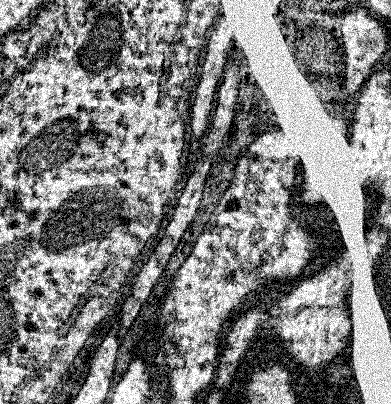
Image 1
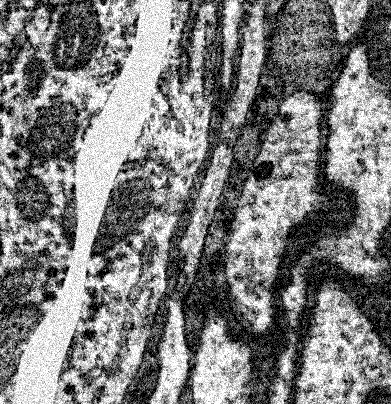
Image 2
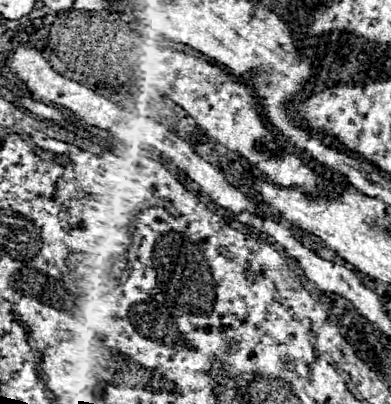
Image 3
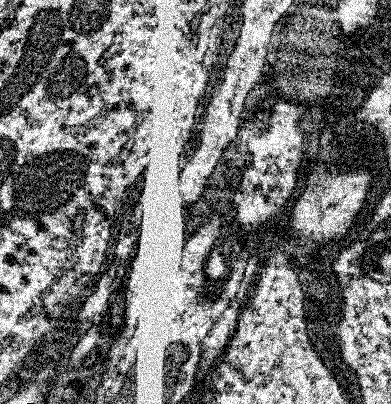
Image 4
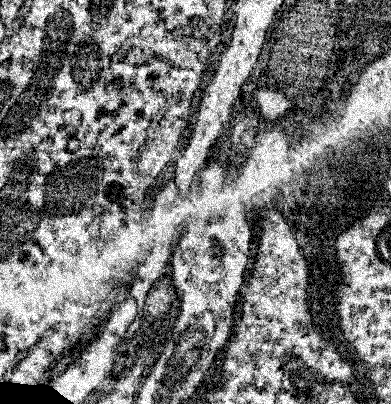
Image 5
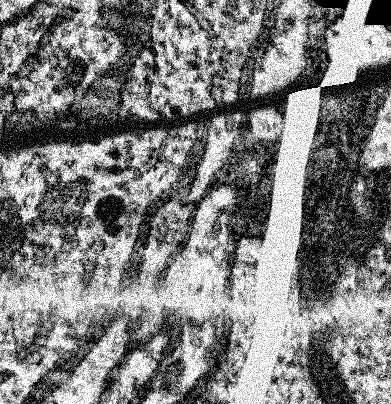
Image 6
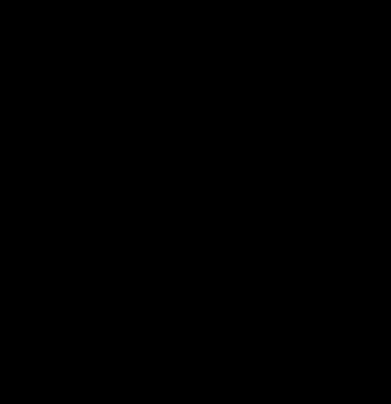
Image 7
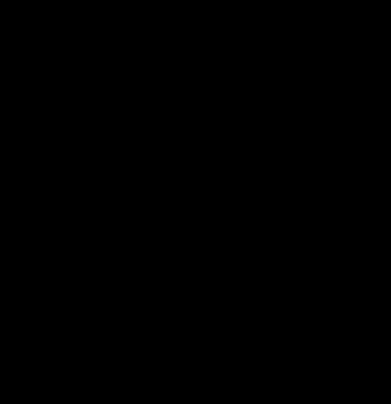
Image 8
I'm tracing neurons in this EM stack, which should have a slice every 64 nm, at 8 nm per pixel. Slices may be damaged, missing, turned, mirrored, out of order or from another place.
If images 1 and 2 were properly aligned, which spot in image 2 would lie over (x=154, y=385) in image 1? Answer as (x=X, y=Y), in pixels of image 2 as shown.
(x=234, y=361)

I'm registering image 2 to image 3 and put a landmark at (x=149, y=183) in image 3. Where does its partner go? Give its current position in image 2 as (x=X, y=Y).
(x=184, y=153)

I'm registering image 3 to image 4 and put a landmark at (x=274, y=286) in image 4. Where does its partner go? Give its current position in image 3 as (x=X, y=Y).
(x=314, y=115)

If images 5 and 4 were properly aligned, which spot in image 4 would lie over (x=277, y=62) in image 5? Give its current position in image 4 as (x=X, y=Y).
(x=282, y=69)

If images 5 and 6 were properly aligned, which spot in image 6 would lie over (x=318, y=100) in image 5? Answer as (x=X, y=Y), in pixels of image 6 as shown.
(x=350, y=128)

